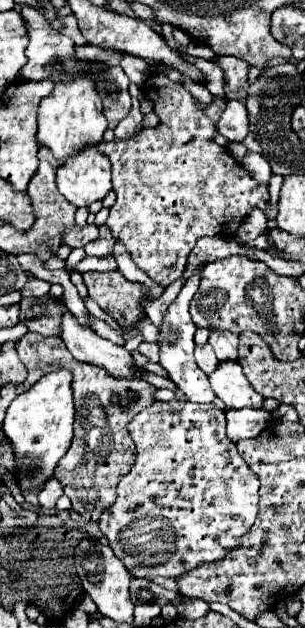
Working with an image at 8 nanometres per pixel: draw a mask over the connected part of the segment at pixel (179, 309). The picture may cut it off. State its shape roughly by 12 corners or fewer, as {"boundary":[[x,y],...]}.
{"boundary":[[201,268],[169,306],[159,336],[161,366],[191,402],[213,402],[195,364],[189,302]]}

